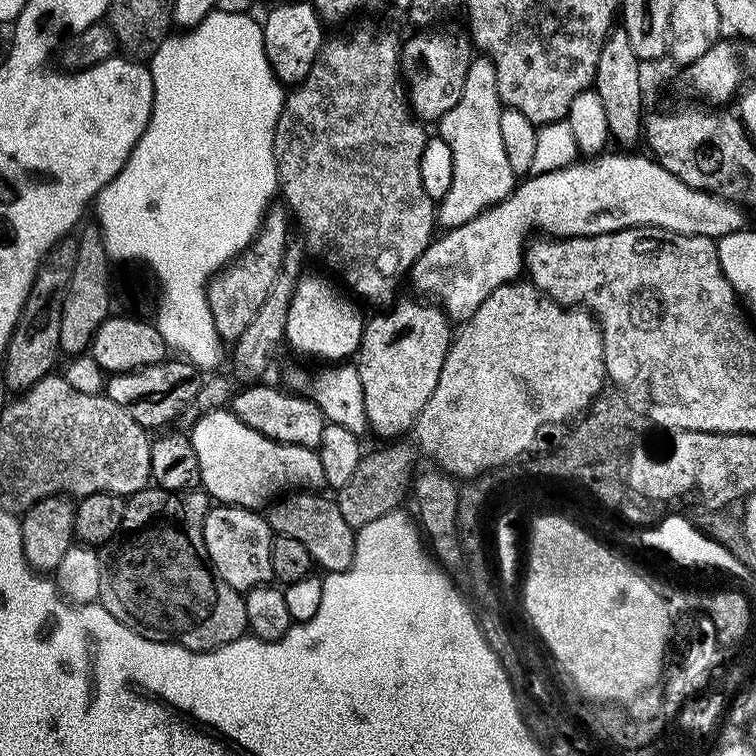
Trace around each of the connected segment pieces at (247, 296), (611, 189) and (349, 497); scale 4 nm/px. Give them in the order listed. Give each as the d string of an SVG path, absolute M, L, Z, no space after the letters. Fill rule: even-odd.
M269 207L264 213L264 222L247 249L239 252L208 281L208 305L210 314L214 318L216 333L219 334L221 341L236 341L242 330L250 326L250 321L253 320L254 314L258 314L262 302L266 302L266 294L270 294L270 286L274 286L274 278L278 278L282 270L284 255L290 243L288 237L290 213L287 207L276 207Z
M609 151L584 162L588 164L568 164L553 172L537 172L521 179L501 204L493 204L462 226L447 229L440 234L444 236L437 235L427 250L412 263L410 281L412 280L413 286L418 291L425 292L428 295L425 297L431 298L443 308L449 321L463 322L472 317L474 310L478 310L478 306L482 306L482 302L486 302L486 298L490 298L490 294L494 294L498 286L513 283L519 277L516 275L525 271L524 249L529 239L528 228L541 228L544 231L541 233L552 238L597 236L642 226L665 228L687 236L719 238L745 227L746 212L741 205L715 196L713 192L686 186L682 178L674 178L670 170L666 170L647 155L627 156L624 153L627 151L616 151L620 152Z
M392 442L389 448L380 448L377 452L361 455L358 470L350 477L350 482L338 490L335 497L342 518L354 530L367 528L370 522L382 520L387 512L395 512L401 507L400 499L409 495L410 485L414 480L412 452L404 442Z

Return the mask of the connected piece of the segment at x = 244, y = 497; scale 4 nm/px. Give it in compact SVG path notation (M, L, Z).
M230 410L206 414L191 425L190 435L194 454L198 454L203 491L221 505L260 510L277 494L291 489L288 488L291 484L296 490L320 490L325 487L319 451L276 444L250 430L250 426L246 426Z

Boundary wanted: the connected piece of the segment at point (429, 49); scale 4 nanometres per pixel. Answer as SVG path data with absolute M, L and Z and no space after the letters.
M416 30L409 40L400 45L400 74L408 94L408 104L417 120L421 122L439 122L454 106L458 106L458 98L462 98L462 89L466 87L466 70L469 57L473 55L474 45L467 31L436 32L440 30Z

